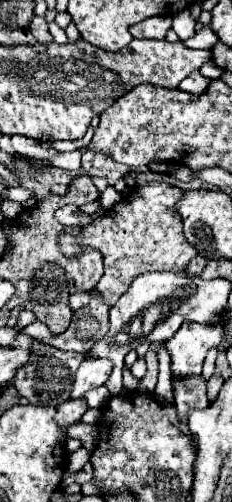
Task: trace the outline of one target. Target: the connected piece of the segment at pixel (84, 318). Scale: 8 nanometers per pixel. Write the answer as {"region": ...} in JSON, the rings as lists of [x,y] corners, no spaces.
{"region":[[[94,296],[88,306],[80,308],[72,316],[72,324],[62,334],[52,334],[48,327],[36,320],[23,328],[23,333],[42,340],[46,344],[56,346],[60,350],[72,350],[86,354],[96,340],[100,340],[108,332],[108,306]]]}

